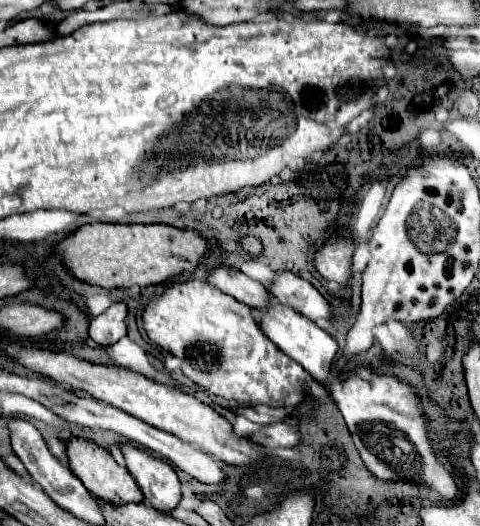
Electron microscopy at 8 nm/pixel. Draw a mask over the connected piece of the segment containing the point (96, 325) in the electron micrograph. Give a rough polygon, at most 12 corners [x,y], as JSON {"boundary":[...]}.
{"boundary":[[112,304],[90,320],[90,340],[102,346],[126,336],[128,306]]}

